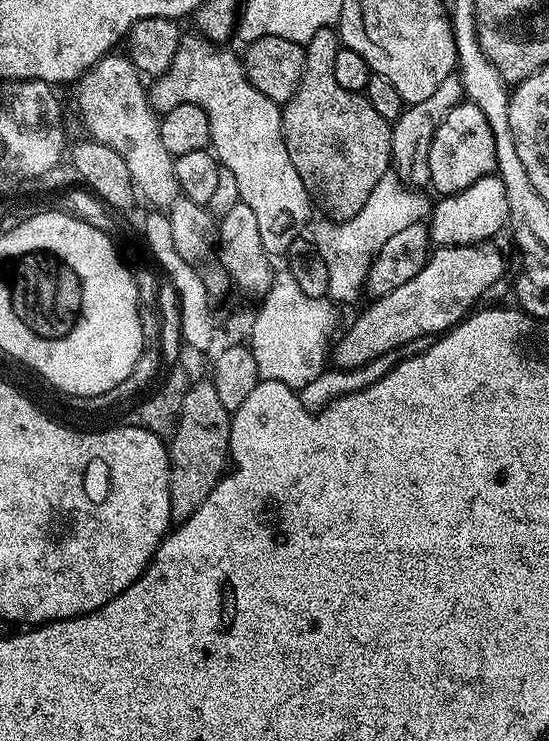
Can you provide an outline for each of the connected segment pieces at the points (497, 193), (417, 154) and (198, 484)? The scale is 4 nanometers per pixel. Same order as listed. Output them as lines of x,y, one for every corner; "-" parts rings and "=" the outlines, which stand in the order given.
495,174
478,178
478,182
474,182
474,186
466,186
466,190
440,196
433,203
430,219
427,221
431,243
445,248
491,241
492,235
507,224
506,186
502,186
499,176
=
459,75
447,76
441,84
430,94
430,98
417,104
409,104
400,113
398,119
391,121
392,125
392,164
395,175
413,189
423,189
430,181
430,142
446,114
454,110
465,99
464,87
=
204,378
191,385
182,398
182,410
176,430
168,444
168,469
170,470
170,510
173,521
183,522
210,498
214,486
225,475
230,464
228,443
230,442
230,410
222,406
218,390
214,390
211,379

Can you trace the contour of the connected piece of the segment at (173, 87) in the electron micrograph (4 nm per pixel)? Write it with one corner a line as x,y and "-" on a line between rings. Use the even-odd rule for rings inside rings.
192,30
181,35
178,50
174,50
172,64
162,75
155,77
151,84
147,89
148,102
157,113
168,112
173,104
197,104
206,110
210,118
211,147
221,165
228,168
230,174
234,174
238,182
240,203
250,206
254,219
258,221
262,246
270,254
287,253
288,247
301,235
300,227
309,223
308,215
314,212
314,204
302,178
298,178
298,170
294,170
294,162
290,162
282,130
281,105
266,98
266,94
259,92
249,82
241,57
237,53
235,56
228,46
221,46

